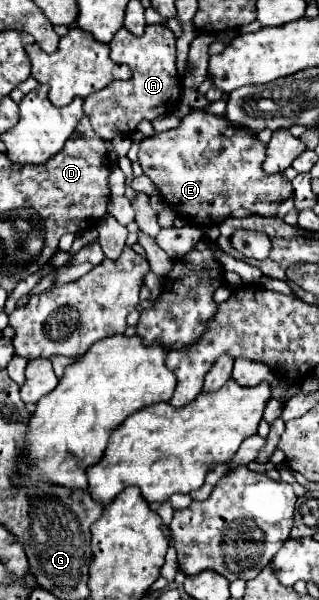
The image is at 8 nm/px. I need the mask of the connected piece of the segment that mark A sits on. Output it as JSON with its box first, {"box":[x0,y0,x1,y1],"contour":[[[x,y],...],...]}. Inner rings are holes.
{"box":[83,25,181,141],"contour":[[[147,25],[141,37],[135,37],[125,27],[121,27],[111,47],[111,59],[115,63],[125,63],[131,67],[133,77],[123,83],[111,83],[95,95],[89,95],[83,103],[83,111],[89,117],[93,131],[103,139],[111,141],[115,135],[133,135],[141,121],[153,121],[161,115],[175,111],[181,99],[179,75],[175,67],[175,35],[163,25]]]}

